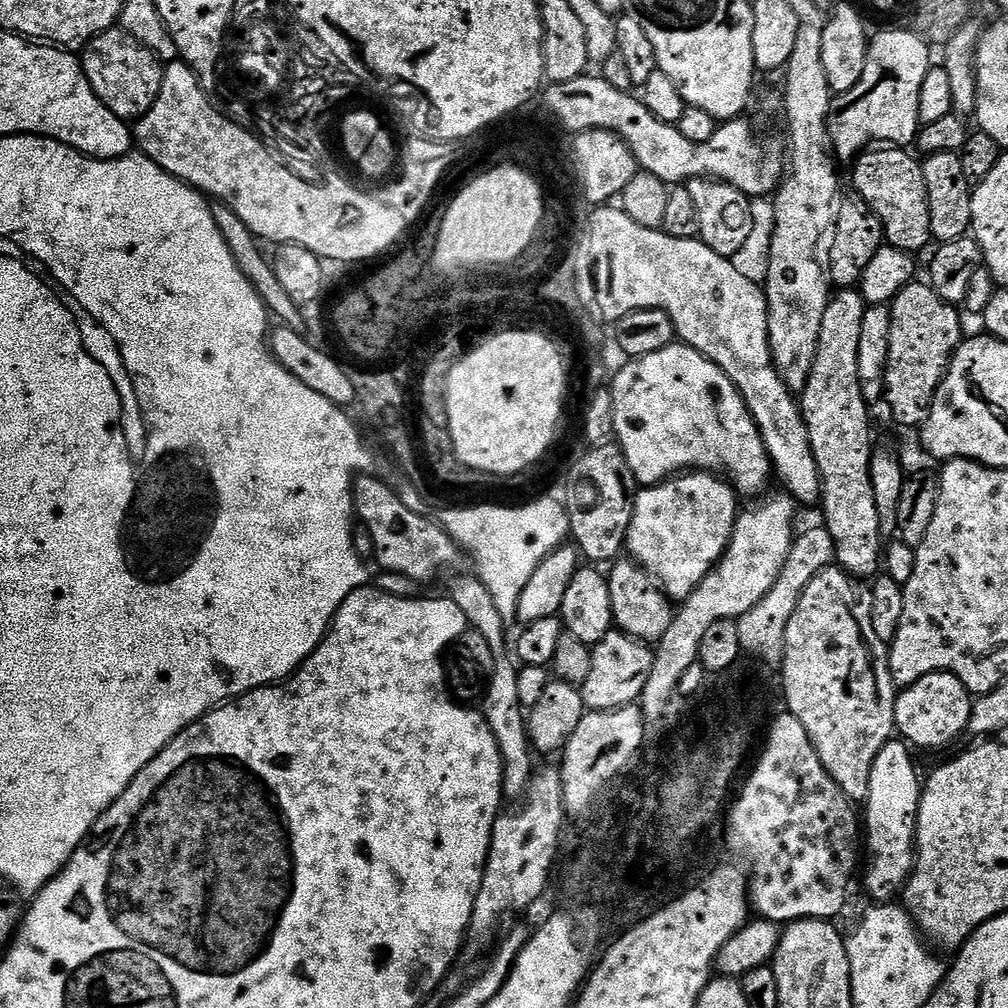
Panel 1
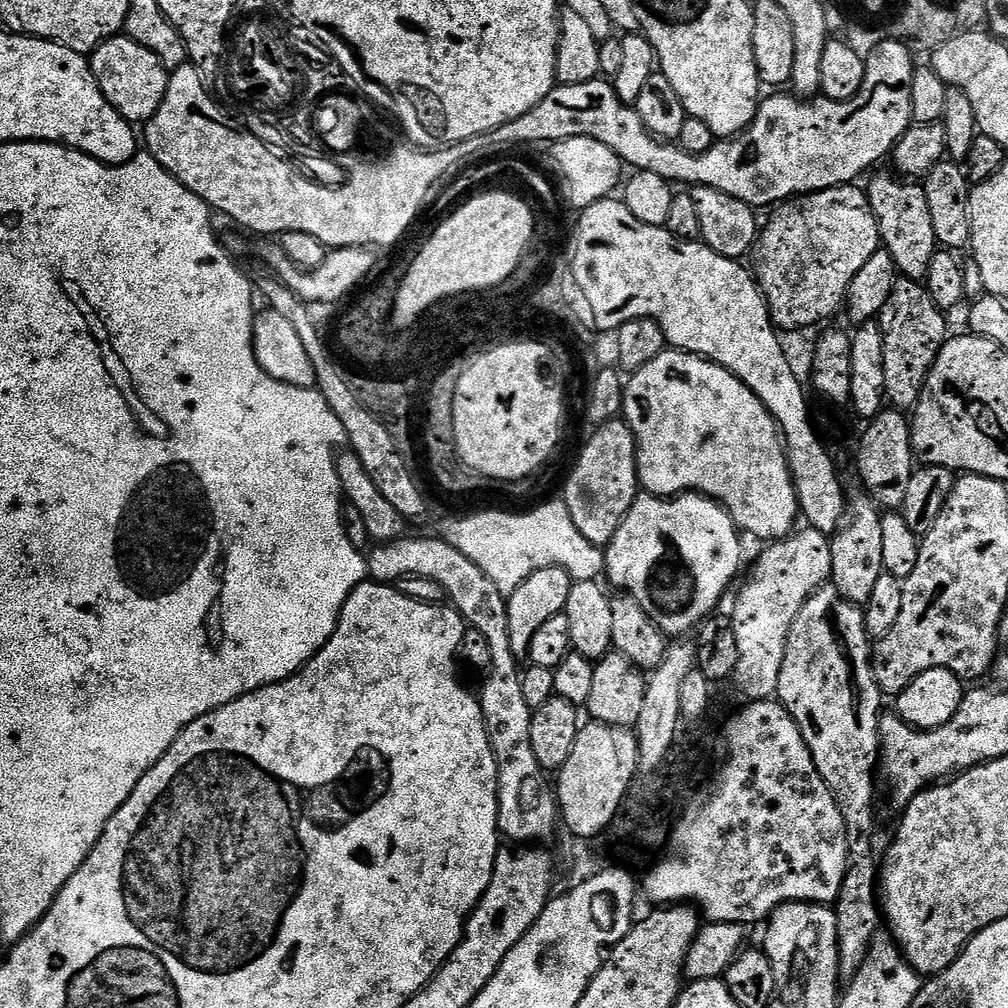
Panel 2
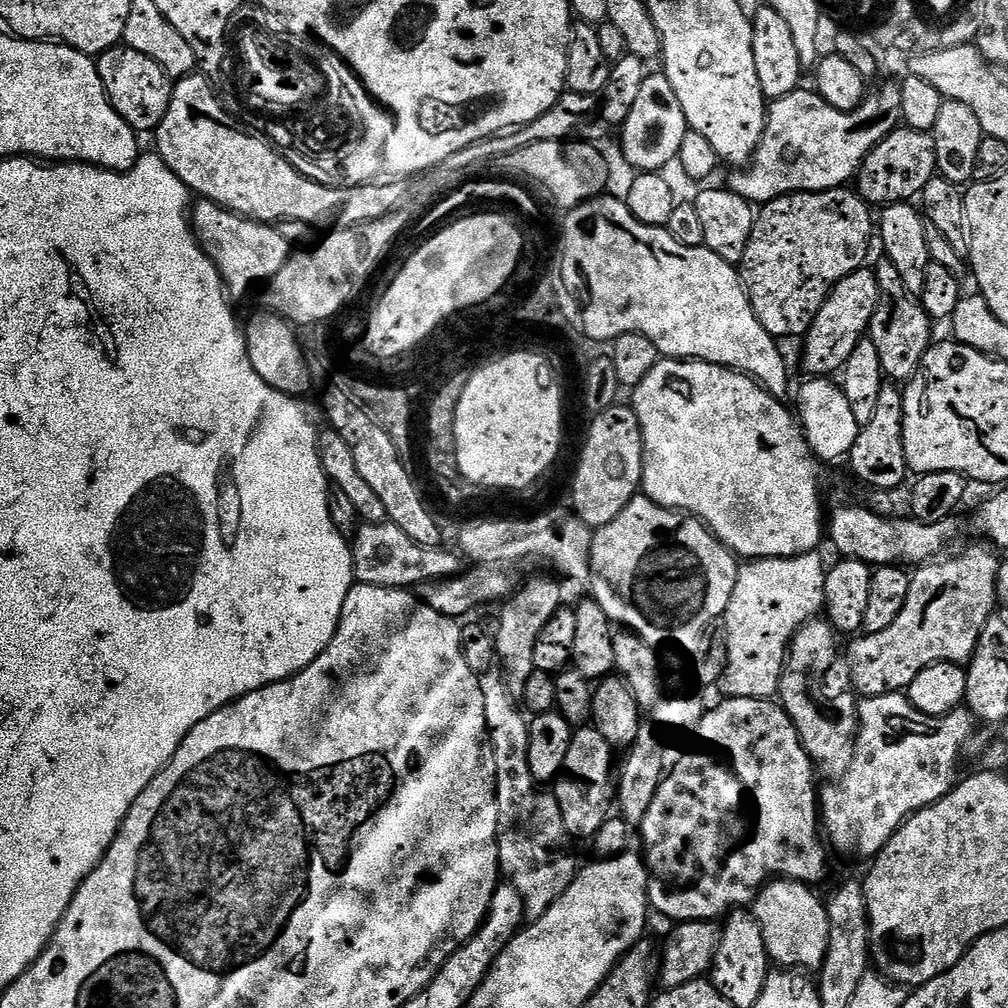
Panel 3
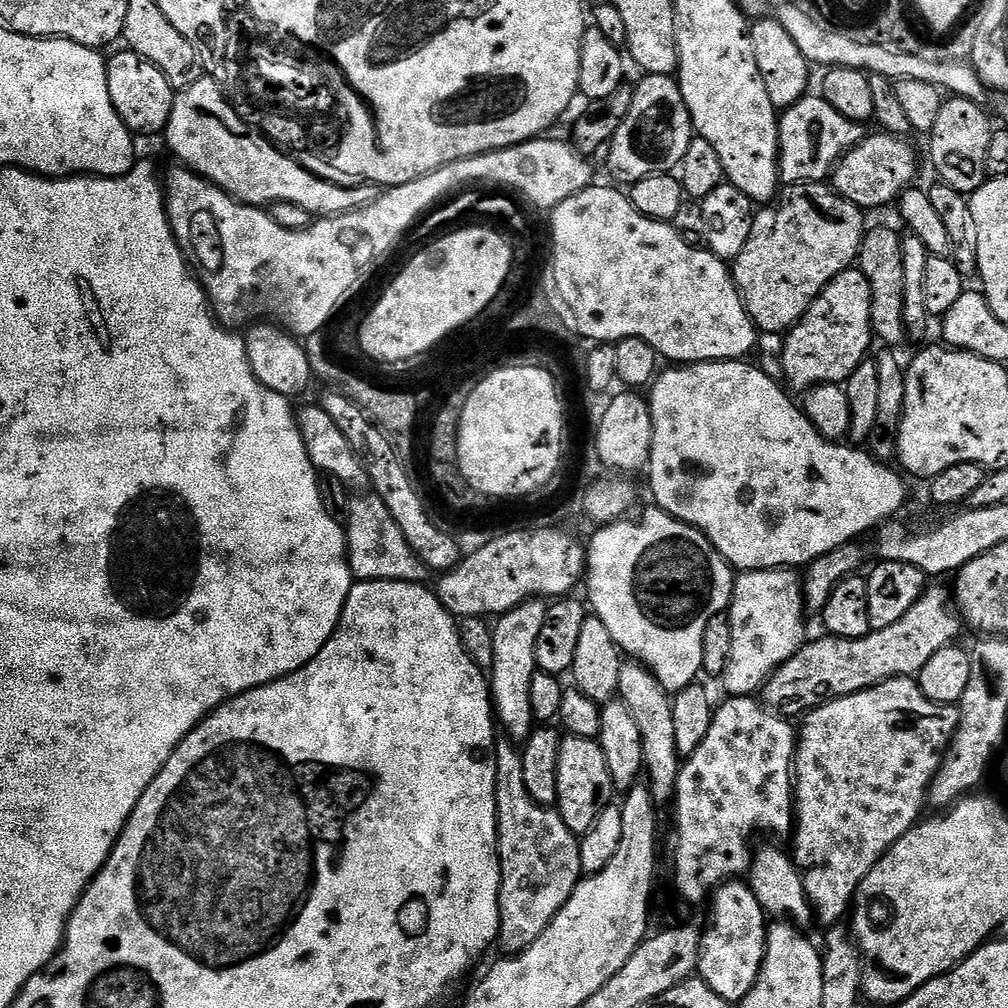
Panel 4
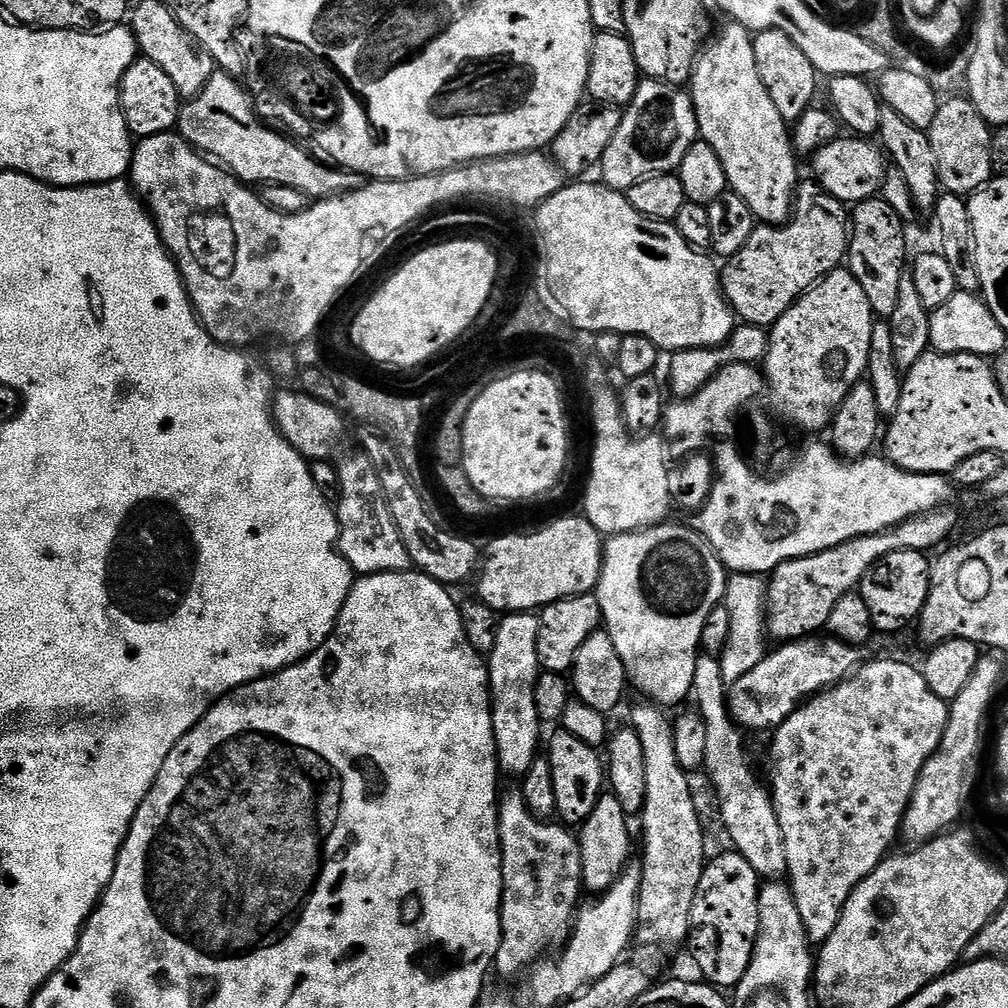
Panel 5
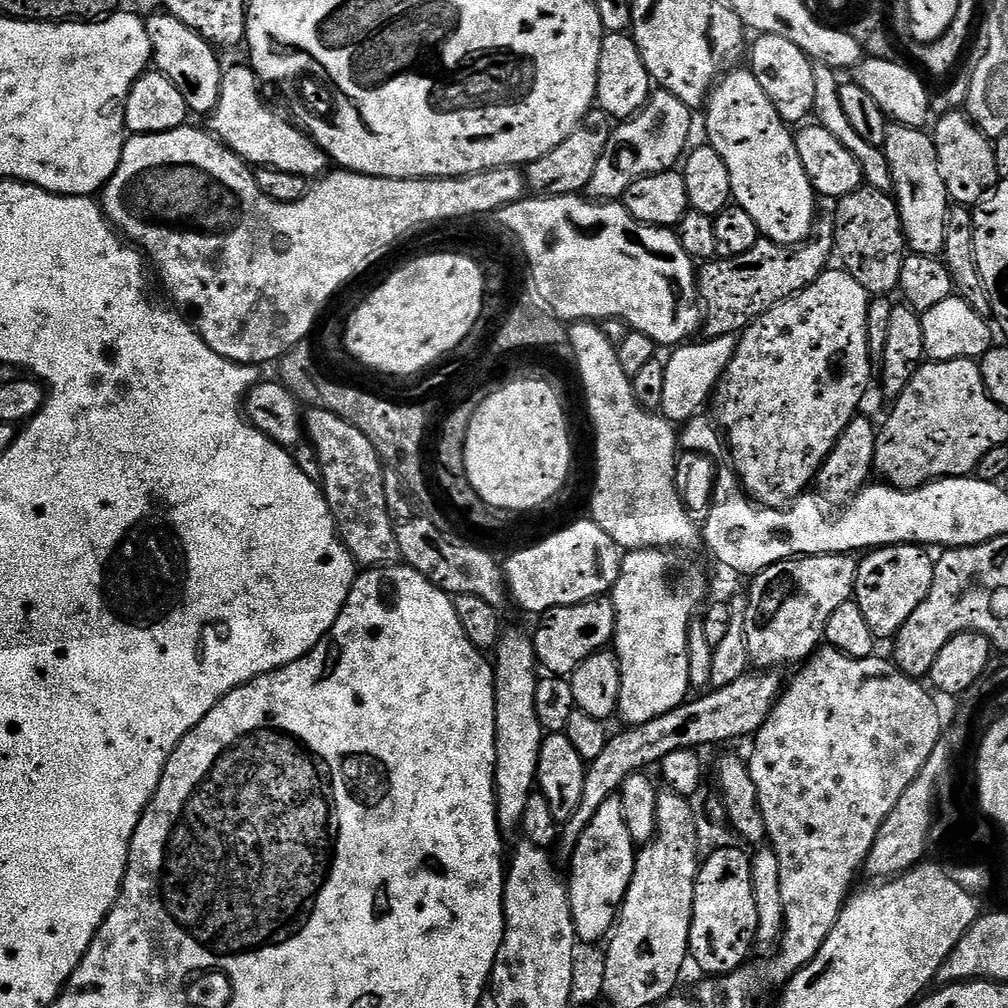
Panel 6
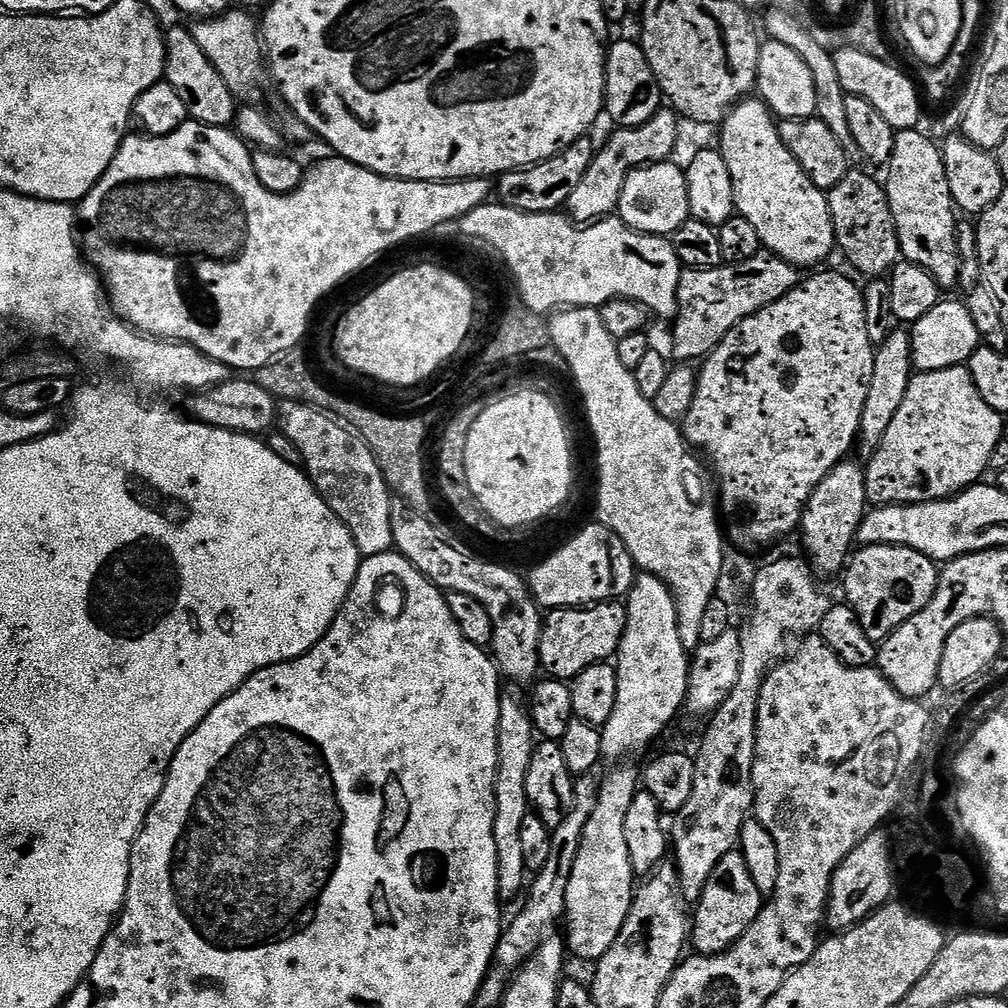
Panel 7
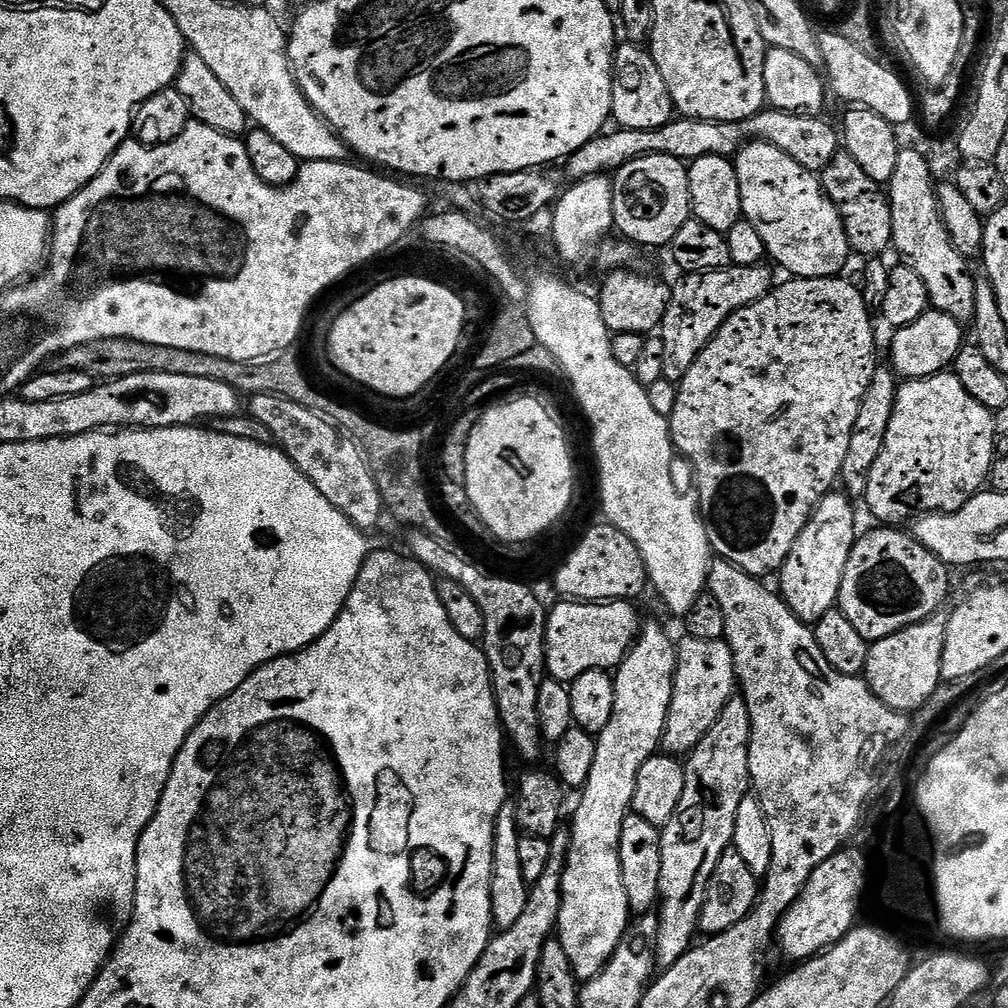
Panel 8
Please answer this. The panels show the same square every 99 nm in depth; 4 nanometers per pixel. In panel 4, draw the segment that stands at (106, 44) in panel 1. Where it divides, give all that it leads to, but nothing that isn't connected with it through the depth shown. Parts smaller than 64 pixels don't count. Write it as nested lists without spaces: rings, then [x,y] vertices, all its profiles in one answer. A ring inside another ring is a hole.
[[[121,50],[107,57],[108,73],[106,82],[110,86],[110,102],[114,102],[114,110],[118,110],[118,118],[133,134],[141,132],[144,136],[163,133],[170,122],[170,110],[176,100],[176,92],[166,82],[166,74],[154,66],[146,58],[136,52]]]

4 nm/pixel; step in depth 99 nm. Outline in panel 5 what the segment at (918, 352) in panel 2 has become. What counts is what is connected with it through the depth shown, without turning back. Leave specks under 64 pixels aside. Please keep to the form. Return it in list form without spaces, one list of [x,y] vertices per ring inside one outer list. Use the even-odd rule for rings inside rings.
[[[879,198],[863,200],[850,212],[846,267],[854,274],[854,278],[858,278],[858,286],[862,286],[866,302],[870,302],[870,310],[876,318],[892,316],[898,303],[898,286],[902,286],[902,278],[906,274],[906,261],[909,259],[908,240],[904,237],[904,228],[905,221],[900,220],[898,214],[894,214],[894,209]]]

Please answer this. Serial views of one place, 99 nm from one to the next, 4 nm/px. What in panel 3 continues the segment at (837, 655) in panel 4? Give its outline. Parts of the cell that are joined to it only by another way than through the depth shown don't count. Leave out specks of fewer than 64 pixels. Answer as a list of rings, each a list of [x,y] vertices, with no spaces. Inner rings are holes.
[[[984,542],[979,543],[970,545],[953,560],[937,558],[919,565],[911,573],[910,594],[906,594],[906,606],[902,606],[902,614],[898,614],[898,618],[894,618],[894,622],[890,622],[886,630],[857,635],[853,639],[857,640],[852,645],[847,645],[846,655],[852,666],[852,680],[861,697],[904,692],[910,686],[910,682],[914,682],[914,678],[918,678],[918,674],[926,670],[926,666],[963,665],[972,659],[986,622],[997,611],[996,579],[1000,577],[1002,563],[1001,557],[996,557],[998,552],[995,547]]]

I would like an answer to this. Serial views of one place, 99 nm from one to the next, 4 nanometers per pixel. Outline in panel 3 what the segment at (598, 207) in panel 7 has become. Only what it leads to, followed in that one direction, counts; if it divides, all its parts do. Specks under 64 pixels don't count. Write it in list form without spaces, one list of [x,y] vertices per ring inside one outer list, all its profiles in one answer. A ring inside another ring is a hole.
[[[649,74],[646,82],[642,82],[642,91],[638,94],[638,102],[634,102],[634,110],[630,110],[630,118],[626,118],[622,126],[624,133],[620,140],[624,143],[625,158],[640,172],[660,172],[679,157],[682,138],[686,138],[688,131],[686,114],[682,114],[674,86],[670,86],[662,74]]]

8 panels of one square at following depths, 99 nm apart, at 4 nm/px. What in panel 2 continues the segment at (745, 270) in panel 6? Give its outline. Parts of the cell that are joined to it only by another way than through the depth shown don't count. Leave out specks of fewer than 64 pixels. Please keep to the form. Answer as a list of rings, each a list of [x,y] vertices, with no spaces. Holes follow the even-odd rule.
[[[855,183],[839,184],[833,188],[827,188],[821,192],[809,192],[807,196],[799,197],[798,202],[788,202],[783,206],[777,207],[771,213],[772,217],[768,220],[768,225],[759,229],[756,237],[756,247],[751,253],[750,260],[756,263],[754,267],[754,275],[756,283],[758,283],[765,302],[768,304],[769,314],[777,329],[783,331],[792,331],[795,328],[810,327],[814,325],[823,325],[823,320],[828,320],[836,311],[845,307],[848,299],[848,287],[850,282],[854,282],[854,274],[858,274],[858,270],[862,270],[862,266],[866,266],[866,262],[870,262],[870,258],[874,258],[876,252],[881,251],[880,231],[878,230],[878,222],[872,213],[872,207],[868,201],[867,191],[863,187],[857,186]]]

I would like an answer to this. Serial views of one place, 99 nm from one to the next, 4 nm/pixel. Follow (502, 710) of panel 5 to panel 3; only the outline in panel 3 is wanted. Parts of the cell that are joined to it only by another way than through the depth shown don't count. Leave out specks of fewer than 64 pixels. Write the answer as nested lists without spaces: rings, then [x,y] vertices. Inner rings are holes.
[[[540,576],[537,580],[526,581],[521,588],[519,585],[512,595],[503,601],[500,625],[494,628],[498,664],[501,669],[504,667],[502,679],[507,684],[509,692],[517,698],[523,697],[526,682],[530,679],[530,674],[536,671],[534,646],[538,643],[538,633],[565,603],[564,592],[559,584],[561,581],[556,580],[547,580],[546,577]]]

